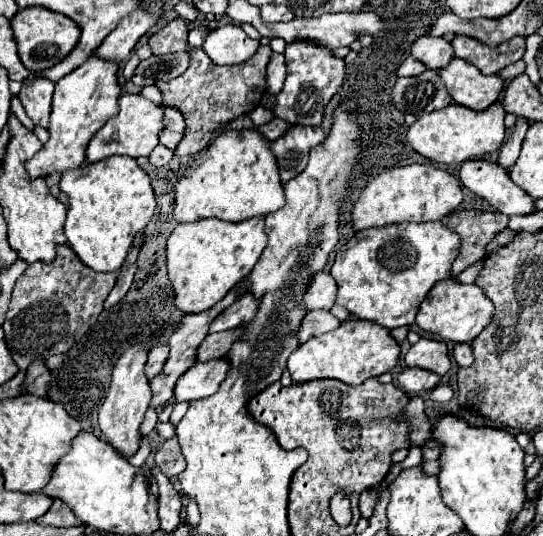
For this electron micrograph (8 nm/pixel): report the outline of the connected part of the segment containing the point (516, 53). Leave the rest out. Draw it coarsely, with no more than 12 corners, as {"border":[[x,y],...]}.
{"border":[[455,36],[455,56],[483,74],[521,60],[525,38],[515,36],[495,48]]}

